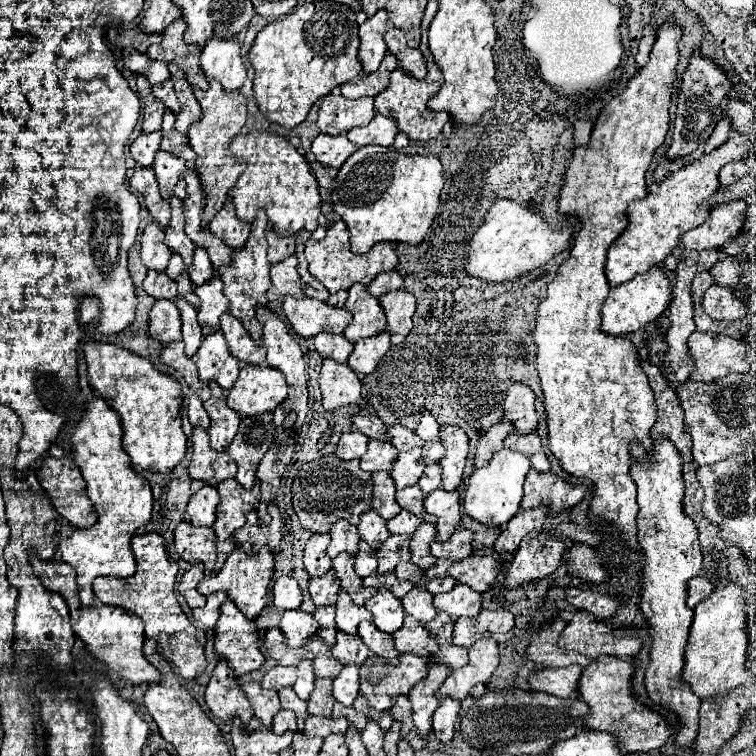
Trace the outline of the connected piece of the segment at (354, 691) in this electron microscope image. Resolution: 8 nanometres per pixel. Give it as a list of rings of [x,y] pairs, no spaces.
[[[349,664],[333,680],[333,698],[343,706],[351,706],[359,694],[359,666]]]

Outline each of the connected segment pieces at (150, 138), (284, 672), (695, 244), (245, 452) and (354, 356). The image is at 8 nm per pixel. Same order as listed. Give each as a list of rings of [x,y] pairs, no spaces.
[[[151,132],[151,134],[139,134],[139,138],[131,144],[131,156],[139,166],[151,166],[155,152],[159,150],[159,140],[161,132]]]
[[[275,666],[263,676],[261,686],[271,688],[271,690],[281,690],[285,686],[293,686],[295,678],[297,678],[297,668],[295,666]]]
[[[735,200],[729,204],[713,208],[709,218],[697,226],[695,230],[689,230],[685,236],[681,236],[681,246],[685,250],[717,250],[721,248],[729,238],[739,234],[745,214],[747,214],[747,202]]]
[[[259,414],[259,416],[249,416],[243,418],[239,424],[239,432],[231,446],[227,448],[229,458],[237,464],[237,476],[235,480],[249,490],[255,484],[255,472],[273,444],[273,416],[271,414]]]
[[[381,332],[377,336],[371,336],[371,338],[363,338],[355,344],[349,360],[347,360],[347,366],[353,368],[355,374],[361,374],[361,376],[367,376],[371,374],[379,360],[385,356],[385,352],[389,350],[391,342],[389,342],[389,332]]]

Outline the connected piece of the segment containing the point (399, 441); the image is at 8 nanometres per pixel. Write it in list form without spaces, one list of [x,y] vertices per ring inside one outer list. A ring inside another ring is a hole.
[[[391,426],[387,428],[387,434],[389,434],[389,442],[401,452],[401,450],[411,450],[415,446],[423,446],[421,438],[413,432],[413,430],[407,430],[403,426]]]

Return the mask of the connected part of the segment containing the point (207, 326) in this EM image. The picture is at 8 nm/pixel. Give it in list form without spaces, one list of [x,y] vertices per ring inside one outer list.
[[[213,278],[203,286],[195,286],[195,294],[201,300],[199,326],[203,336],[209,336],[219,330],[219,316],[229,310],[229,300],[223,294],[219,278]]]

